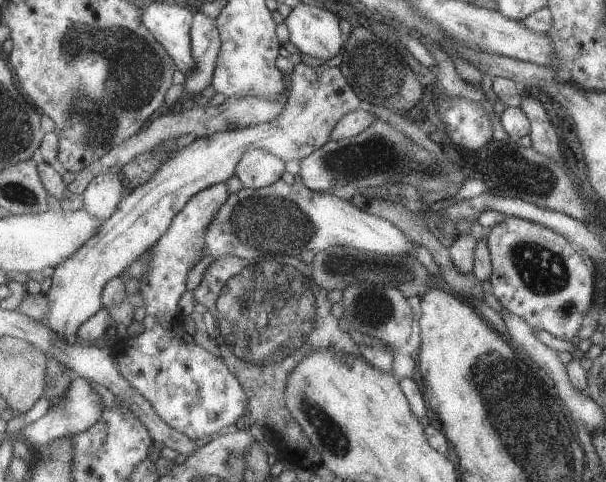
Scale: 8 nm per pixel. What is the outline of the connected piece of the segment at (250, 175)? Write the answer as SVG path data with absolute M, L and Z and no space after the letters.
M251 149L237 167L237 177L246 188L260 189L280 180L286 171L286 162L265 149Z

